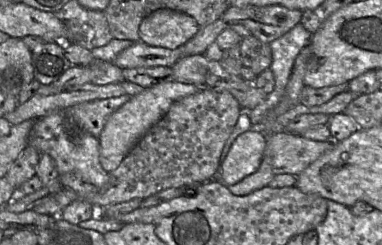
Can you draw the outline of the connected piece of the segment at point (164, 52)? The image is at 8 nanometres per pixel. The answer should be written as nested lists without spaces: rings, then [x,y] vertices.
[[[141,41],[121,51],[113,64],[121,69],[138,67],[172,67],[179,59],[185,57],[184,45],[175,49],[149,46]]]

